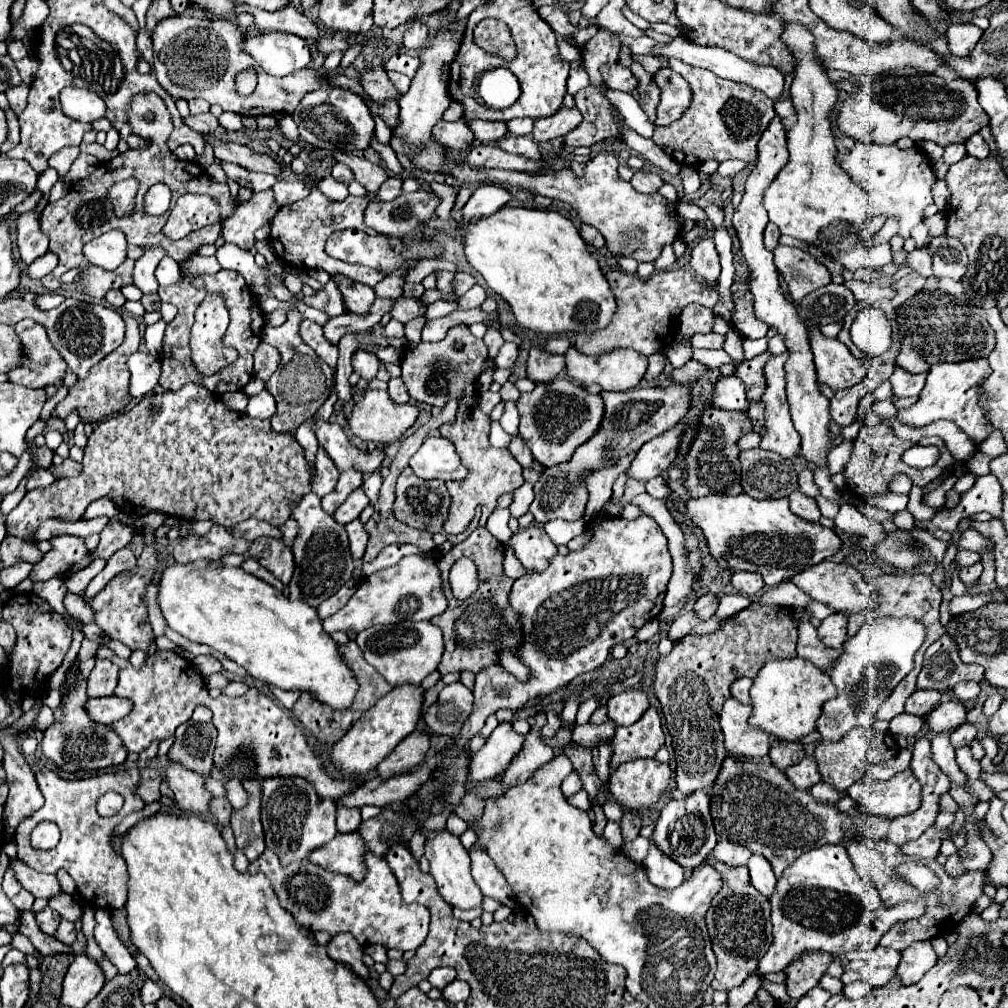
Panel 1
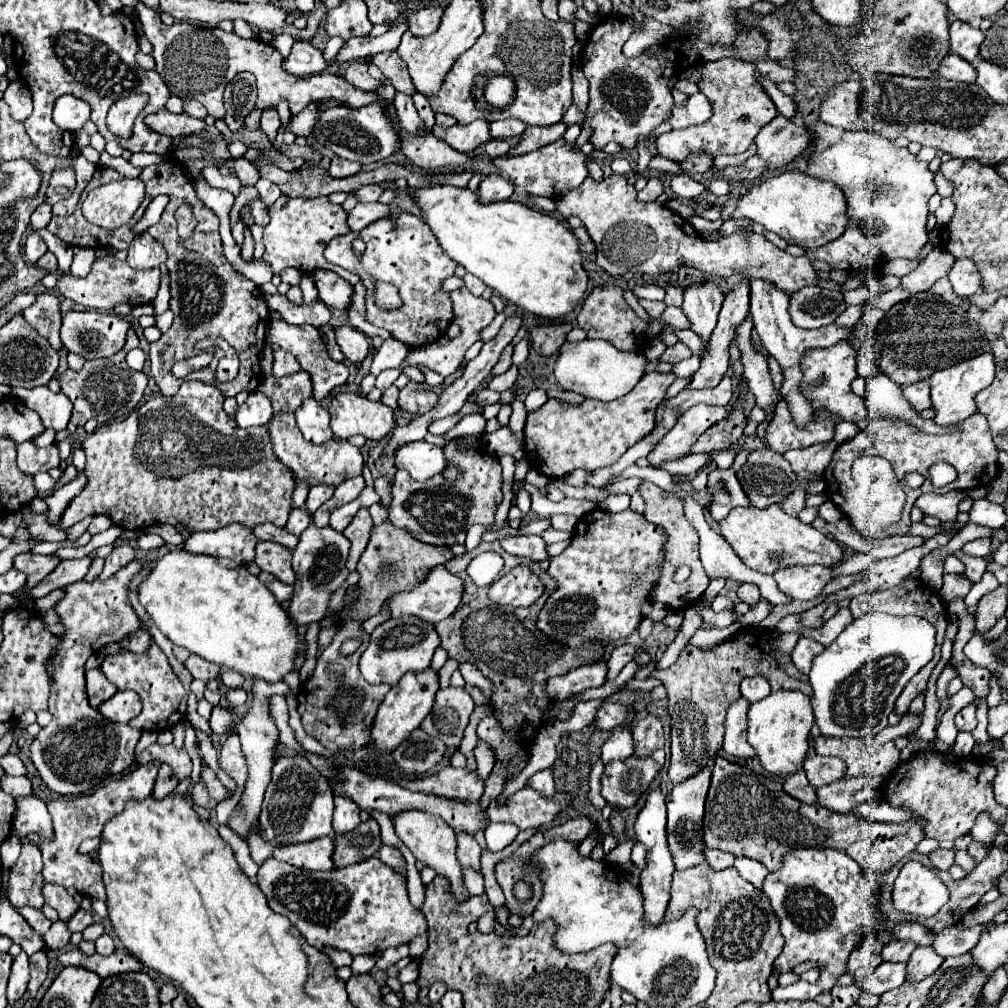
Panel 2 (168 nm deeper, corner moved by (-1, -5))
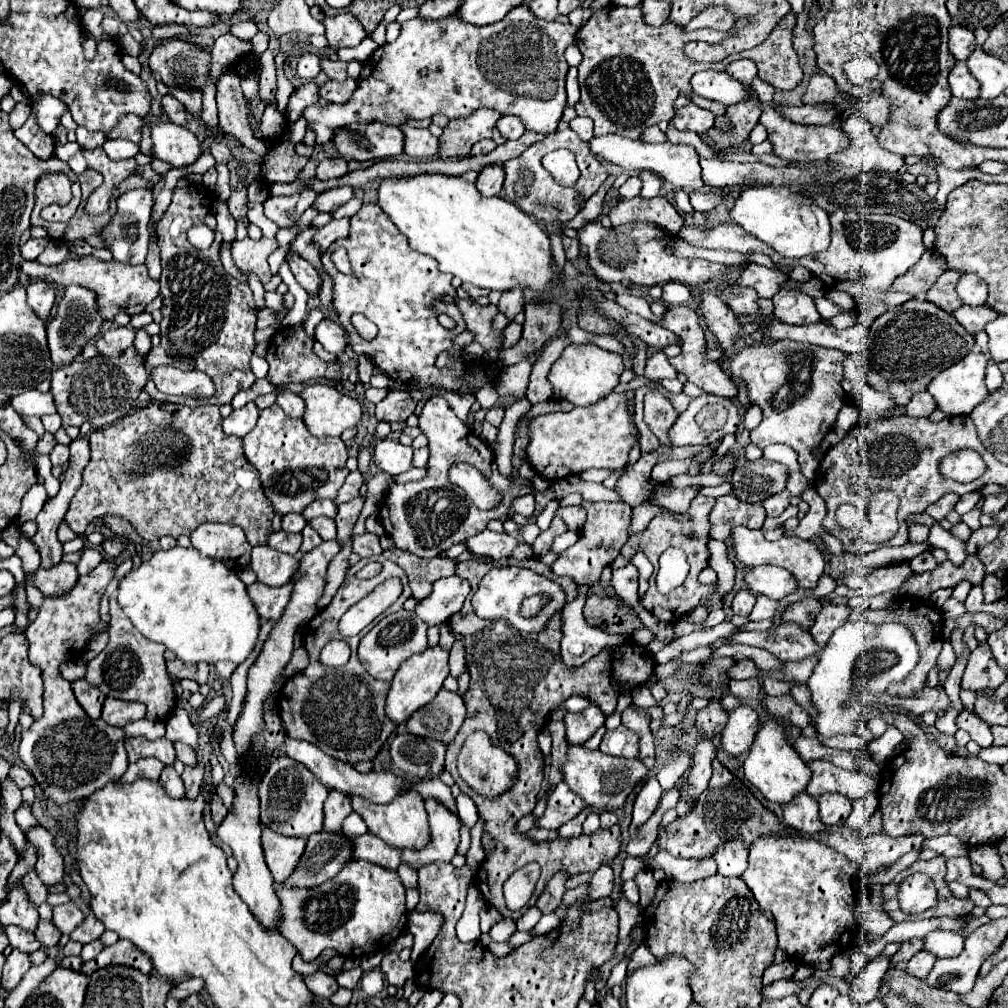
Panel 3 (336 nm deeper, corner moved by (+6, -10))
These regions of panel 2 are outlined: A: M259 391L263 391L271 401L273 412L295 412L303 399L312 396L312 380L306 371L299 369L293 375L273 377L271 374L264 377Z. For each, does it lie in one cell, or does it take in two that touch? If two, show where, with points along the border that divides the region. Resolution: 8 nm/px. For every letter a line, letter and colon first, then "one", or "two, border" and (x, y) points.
A: one

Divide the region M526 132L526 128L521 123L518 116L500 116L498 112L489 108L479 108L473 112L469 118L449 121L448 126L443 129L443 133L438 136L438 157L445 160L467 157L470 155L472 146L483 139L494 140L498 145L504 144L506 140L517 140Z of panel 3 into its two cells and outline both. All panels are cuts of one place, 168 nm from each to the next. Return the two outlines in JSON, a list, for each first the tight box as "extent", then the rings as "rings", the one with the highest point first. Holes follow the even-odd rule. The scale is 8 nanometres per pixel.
[{"extent":[438,108,506,160],"rings":[[[479,108],[469,118],[449,121],[443,133],[438,136],[438,157],[445,160],[467,157],[472,146],[483,139],[494,140],[498,145],[506,139],[496,128],[496,122],[501,118],[498,112],[489,108]]]},{"extent":[496,115,526,140],"rings":[[[513,115],[501,116],[496,122],[496,128],[506,140],[517,140],[526,132],[519,117]]]}]

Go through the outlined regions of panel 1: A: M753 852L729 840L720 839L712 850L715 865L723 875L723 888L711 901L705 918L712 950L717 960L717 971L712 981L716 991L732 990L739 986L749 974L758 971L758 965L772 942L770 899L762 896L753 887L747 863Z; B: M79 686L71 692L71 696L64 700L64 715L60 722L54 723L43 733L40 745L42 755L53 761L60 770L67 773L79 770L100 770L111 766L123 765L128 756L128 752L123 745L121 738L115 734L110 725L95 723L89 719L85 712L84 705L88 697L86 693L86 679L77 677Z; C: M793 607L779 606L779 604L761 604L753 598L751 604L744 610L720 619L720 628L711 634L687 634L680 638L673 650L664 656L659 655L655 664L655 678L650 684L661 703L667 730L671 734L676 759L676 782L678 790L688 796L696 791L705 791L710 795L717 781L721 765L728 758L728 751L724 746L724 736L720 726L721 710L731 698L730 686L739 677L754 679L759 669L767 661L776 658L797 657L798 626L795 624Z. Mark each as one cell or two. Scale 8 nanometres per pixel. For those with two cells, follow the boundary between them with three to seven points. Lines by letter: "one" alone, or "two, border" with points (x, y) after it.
A: two, border (715, 861), (718, 860), (732, 866), (745, 865)
B: one
C: one

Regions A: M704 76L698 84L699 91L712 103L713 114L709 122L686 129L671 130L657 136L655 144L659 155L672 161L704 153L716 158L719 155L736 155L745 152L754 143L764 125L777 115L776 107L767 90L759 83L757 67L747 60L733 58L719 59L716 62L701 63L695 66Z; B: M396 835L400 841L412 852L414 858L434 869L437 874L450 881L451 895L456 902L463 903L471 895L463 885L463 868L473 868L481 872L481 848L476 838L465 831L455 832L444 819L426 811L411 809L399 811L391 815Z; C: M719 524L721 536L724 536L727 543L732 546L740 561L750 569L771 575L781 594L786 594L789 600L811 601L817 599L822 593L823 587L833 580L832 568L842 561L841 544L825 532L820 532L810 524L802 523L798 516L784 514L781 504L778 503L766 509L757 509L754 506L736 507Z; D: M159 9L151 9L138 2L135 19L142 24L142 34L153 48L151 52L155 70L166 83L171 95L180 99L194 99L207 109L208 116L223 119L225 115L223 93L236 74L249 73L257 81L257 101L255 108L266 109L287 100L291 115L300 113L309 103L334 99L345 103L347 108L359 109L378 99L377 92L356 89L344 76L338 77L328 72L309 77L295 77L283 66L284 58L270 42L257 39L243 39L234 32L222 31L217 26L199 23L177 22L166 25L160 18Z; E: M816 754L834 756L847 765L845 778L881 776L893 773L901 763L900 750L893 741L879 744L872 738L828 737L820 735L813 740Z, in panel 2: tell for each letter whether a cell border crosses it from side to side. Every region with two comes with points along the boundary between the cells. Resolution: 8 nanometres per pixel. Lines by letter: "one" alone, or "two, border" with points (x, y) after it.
A: one
B: two, border (455, 832), (455, 856), (463, 867)
C: two, border (831, 568), (820, 564), (794, 564), (777, 568), (772, 575)
D: one
E: one

